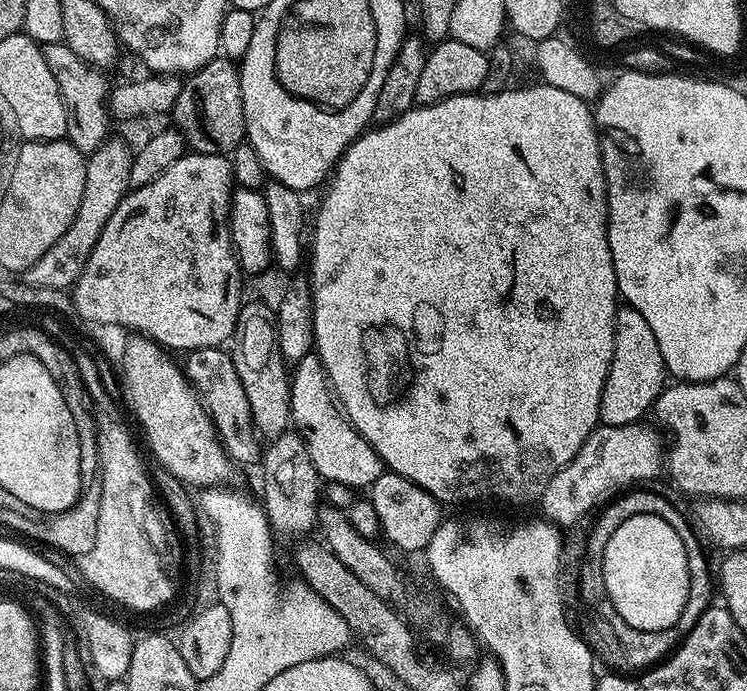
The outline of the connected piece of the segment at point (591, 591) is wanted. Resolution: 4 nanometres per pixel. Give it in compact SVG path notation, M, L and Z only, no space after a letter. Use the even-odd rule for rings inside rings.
M628 490L617 495L615 497L617 500L609 499L595 513L596 521L591 521L588 529L588 545L580 567L579 603L584 604L585 610L588 611L589 637L587 636L587 639L594 649L595 655L599 659L601 656L612 667L609 669L619 670L624 674L636 674L659 664L672 652L668 644L676 648L680 643L676 639L676 632L672 632L669 628L657 632L637 632L634 626L630 626L624 621L622 614L618 614L618 610L614 610L614 602L610 602L610 594L606 590L604 551L606 542L610 542L610 534L614 534L614 530L618 530L618 526L622 526L622 522L626 522L626 518L638 514L654 514L654 518L662 518L664 522L668 522L668 507L673 503L669 497L659 496L656 492L636 491L640 490ZM612 516L620 516L620 520L612 520Z

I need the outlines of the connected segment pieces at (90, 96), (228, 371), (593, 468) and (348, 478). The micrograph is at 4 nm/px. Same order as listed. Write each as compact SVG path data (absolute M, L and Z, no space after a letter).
M66 43L43 45L46 64L50 66L50 72L54 74L54 80L58 82L58 88L64 99L64 105L68 111L68 135L67 140L78 151L91 154L109 139L108 132L108 80L101 69L93 64L88 64Z
M218 347L200 348L197 352L187 353L186 375L192 387L200 393L212 424L216 427L216 433L220 435L220 441L231 460L240 466L259 465L262 460L262 444L260 440L252 444L252 437L258 433L256 424L252 421L250 402L246 402L246 390L242 390L242 378L238 378L233 353L224 351L228 350Z
M637 422L635 424L627 424L624 427L606 427L599 425L594 431L587 436L586 442L578 450L578 454L574 456L562 470L558 472L547 483L546 490L540 499L540 507L542 506L541 515L549 522L562 528L571 527L575 523L579 523L584 514L589 514L597 509L606 497L613 492L620 492L636 484L639 480L652 480L659 472L662 472L662 465L666 460L666 444L662 439L661 433L655 427L647 428L647 423Z
M310 351L295 363L291 369L290 379L292 389L290 390L290 406L292 407L292 424L295 431L300 433L301 438L306 442L306 450L310 450L310 462L314 462L314 470L320 475L321 481L328 484L341 484L350 490L356 488L371 489L373 482L385 472L380 455L358 434L358 430L344 415L339 403L334 399L334 393L328 382L328 375L322 366L320 357L315 351Z

